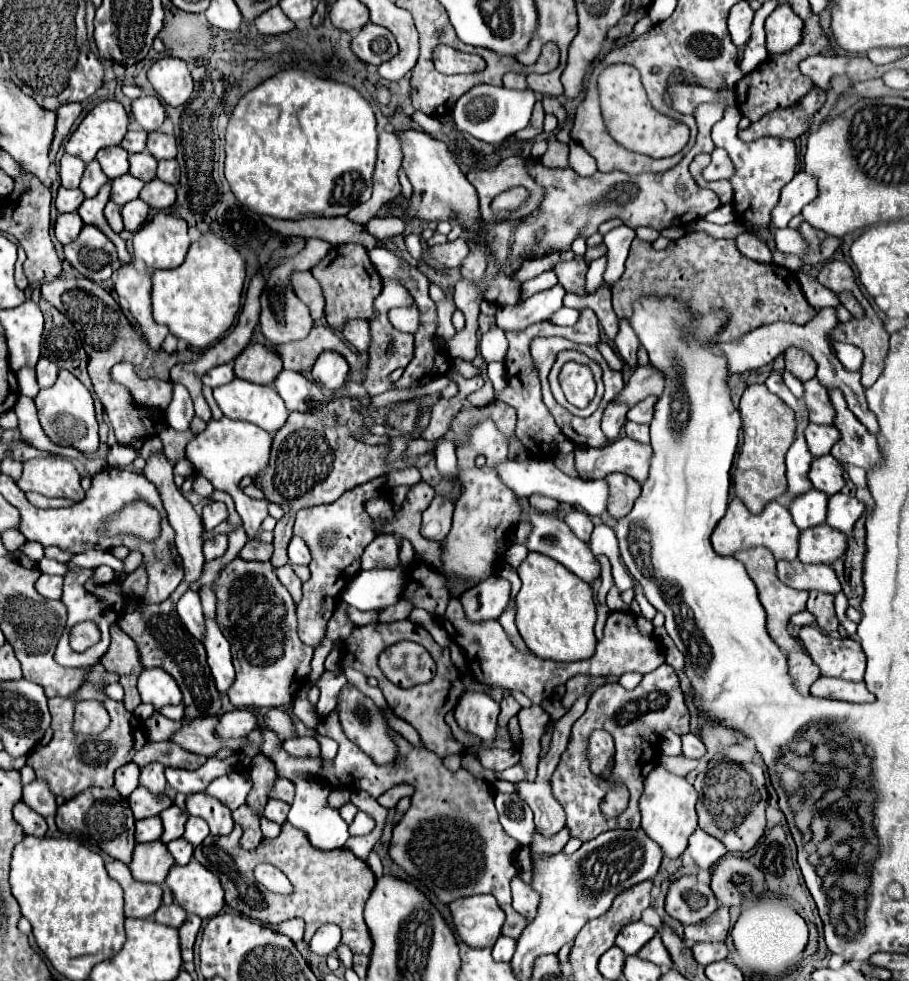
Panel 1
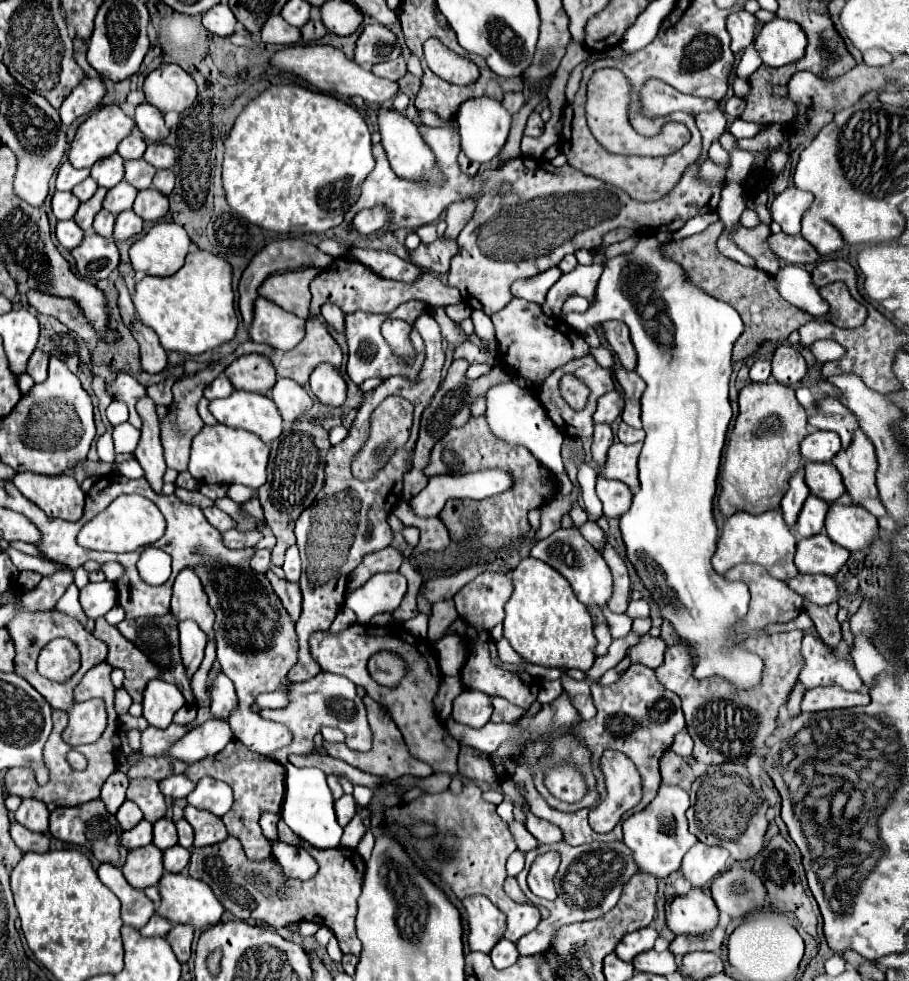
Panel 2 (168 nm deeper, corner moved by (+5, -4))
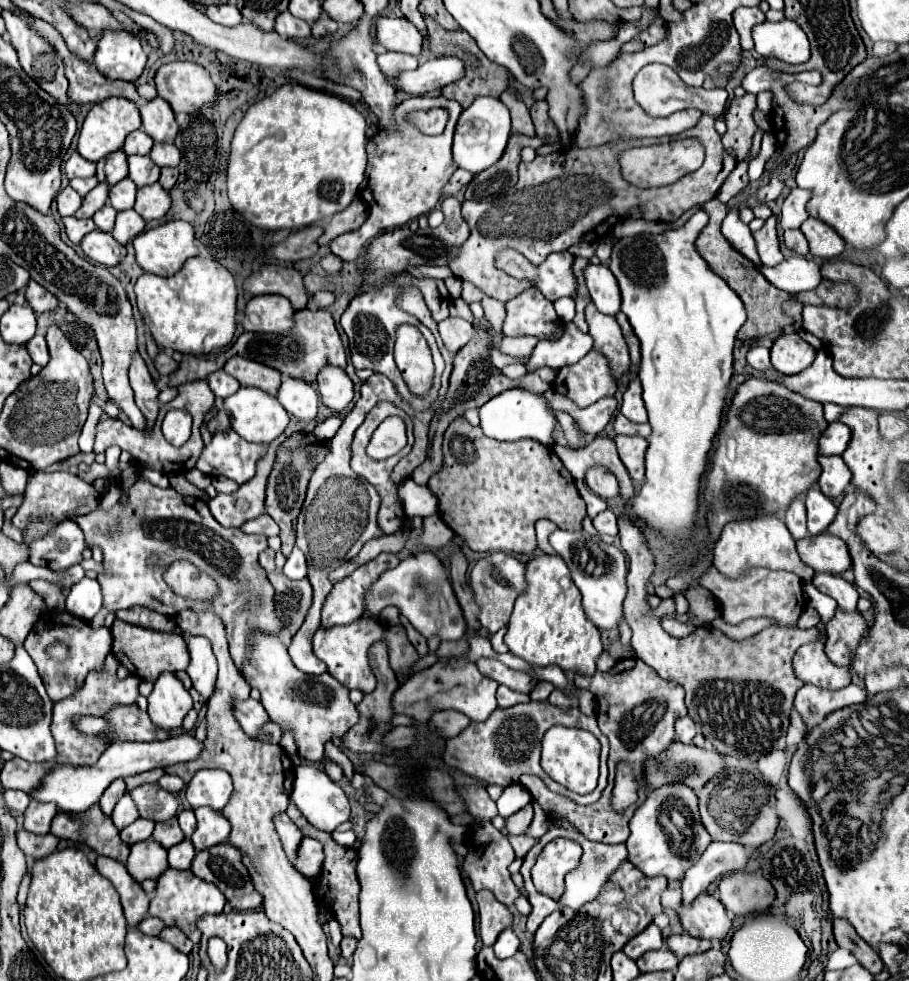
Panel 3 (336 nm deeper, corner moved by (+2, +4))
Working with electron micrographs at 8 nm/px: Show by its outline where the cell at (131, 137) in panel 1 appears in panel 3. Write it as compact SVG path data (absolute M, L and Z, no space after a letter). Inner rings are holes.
M138 129L126 137L124 153L126 155L148 155L152 145L154 145L154 141L142 129Z

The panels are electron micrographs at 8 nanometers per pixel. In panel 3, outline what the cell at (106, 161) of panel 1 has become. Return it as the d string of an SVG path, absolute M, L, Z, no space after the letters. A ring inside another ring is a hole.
M118 151L118 153L110 153L108 157L98 161L98 171L96 177L100 183L106 185L116 185L118 181L122 181L124 177L128 177L128 163L126 163L126 153Z

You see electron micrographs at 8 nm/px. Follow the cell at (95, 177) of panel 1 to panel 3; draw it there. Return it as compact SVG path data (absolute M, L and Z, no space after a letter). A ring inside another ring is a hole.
M90 177L90 179L70 179L70 185L84 197L88 191L92 191L98 185L98 179L96 177Z

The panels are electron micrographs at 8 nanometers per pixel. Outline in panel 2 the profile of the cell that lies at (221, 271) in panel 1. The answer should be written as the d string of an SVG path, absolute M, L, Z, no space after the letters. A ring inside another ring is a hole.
M191 251L185 265L171 277L145 277L137 283L133 297L137 315L143 325L151 327L165 351L179 351L187 355L199 355L215 349L235 337L237 315L233 307L231 265L209 253Z

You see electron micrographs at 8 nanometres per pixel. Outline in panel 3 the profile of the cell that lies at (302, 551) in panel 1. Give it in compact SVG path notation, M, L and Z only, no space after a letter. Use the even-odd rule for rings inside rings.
M294 547L294 551L288 555L288 561L282 571L288 579L304 579L306 577L306 557L298 547Z

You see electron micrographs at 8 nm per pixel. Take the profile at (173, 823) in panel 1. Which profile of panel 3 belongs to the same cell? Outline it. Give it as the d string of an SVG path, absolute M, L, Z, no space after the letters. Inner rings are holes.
M172 817L170 821L156 823L156 827L154 827L154 833L152 833L152 839L154 839L156 843L160 843L162 847L170 849L170 847L174 847L176 843L184 841L184 833L180 831L176 817Z

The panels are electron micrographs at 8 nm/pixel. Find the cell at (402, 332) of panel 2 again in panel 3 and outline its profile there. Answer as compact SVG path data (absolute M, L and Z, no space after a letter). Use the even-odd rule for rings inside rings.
M412 325L398 327L394 359L410 393L426 397L434 379L434 363L430 347L416 327Z

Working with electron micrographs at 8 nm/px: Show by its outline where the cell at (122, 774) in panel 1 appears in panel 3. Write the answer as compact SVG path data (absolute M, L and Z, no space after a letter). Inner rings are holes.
M122 779L114 781L114 783L104 791L104 795L100 797L102 813L104 813L104 815L110 815L112 809L114 809L114 805L118 803L118 799L120 799L124 793L126 793L126 785L124 785L124 781L122 781Z

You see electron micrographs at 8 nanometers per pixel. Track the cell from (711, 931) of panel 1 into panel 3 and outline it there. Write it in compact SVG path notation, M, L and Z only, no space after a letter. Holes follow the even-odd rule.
M686 933L670 935L666 943L668 943L668 949L678 957L678 961L682 961L688 955L704 953L704 951L708 951L712 947L712 943L708 939L696 939L696 937L690 937Z

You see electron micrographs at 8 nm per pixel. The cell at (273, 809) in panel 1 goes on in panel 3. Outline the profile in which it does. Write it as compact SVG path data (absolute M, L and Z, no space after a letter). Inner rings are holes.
M280 813L274 817L274 825L276 825L276 831L280 835L280 841L284 845L284 851L290 859L290 863L294 865L294 859L296 859L296 851L300 847L300 841L302 841L302 833L300 829L290 821L290 817L286 813Z

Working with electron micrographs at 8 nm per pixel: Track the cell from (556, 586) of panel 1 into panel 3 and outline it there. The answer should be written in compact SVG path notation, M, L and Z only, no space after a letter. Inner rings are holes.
M534 557L526 563L526 579L528 589L516 599L508 633L504 635L504 643L510 653L522 657L534 667L558 665L562 671L570 671L574 675L594 675L596 661L604 651L600 631L588 621L582 609L580 591L574 587L570 569L564 565L562 557Z

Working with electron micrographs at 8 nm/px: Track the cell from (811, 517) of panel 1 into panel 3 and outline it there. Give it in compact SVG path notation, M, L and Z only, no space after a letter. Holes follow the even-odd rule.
M818 487L808 489L806 493L806 509L808 509L808 533L810 535L820 535L826 531L826 527L834 521L838 509L836 505L822 495Z

